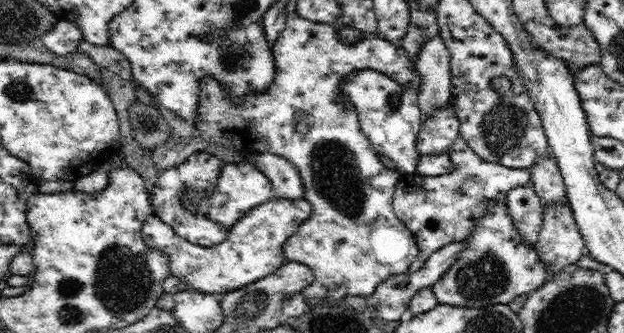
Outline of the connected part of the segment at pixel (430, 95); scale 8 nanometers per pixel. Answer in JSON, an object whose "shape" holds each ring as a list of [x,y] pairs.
{"shape":[[[434,35],[422,43],[415,62],[420,73],[417,95],[422,122],[437,110],[447,106],[450,100],[452,75],[450,75],[450,51],[442,37]]]}

